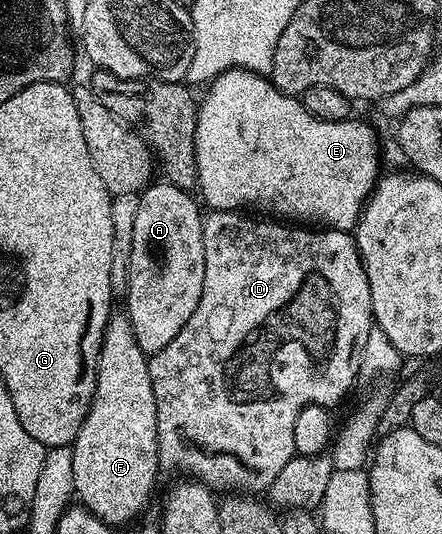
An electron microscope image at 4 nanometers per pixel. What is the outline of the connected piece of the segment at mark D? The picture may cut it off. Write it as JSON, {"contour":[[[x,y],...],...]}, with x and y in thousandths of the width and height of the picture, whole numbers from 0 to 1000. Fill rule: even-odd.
{"contour":[[[482,393],[457,410],[459,423],[459,491],[464,504],[459,506],[459,551],[450,558],[450,573],[441,573],[441,588],[432,588],[432,596],[423,596],[423,610],[414,610],[414,618],[405,618],[405,625],[396,625],[396,633],[387,633],[387,640],[378,640],[378,648],[369,648],[369,655],[344,661],[335,669],[337,699],[342,700],[342,730],[351,730],[351,775],[355,777],[355,873],[367,886],[373,884],[419,884],[410,888],[432,888],[434,897],[450,899],[471,914],[480,914],[500,925],[590,925],[606,916],[613,903],[622,903],[622,895],[631,888],[631,880],[640,880],[640,873],[649,873],[649,865],[667,850],[667,783],[676,783],[676,768],[686,768],[699,757],[719,757],[733,764],[751,766],[753,757],[762,757],[790,734],[790,725],[805,715],[808,704],[819,702],[817,672],[826,661],[830,648],[830,633],[839,625],[839,618],[848,610],[844,596],[844,575],[839,573],[839,536],[830,528],[830,513],[821,502],[817,478],[808,466],[808,451],[792,436],[769,434],[765,427],[735,427],[717,431],[726,434],[706,434],[699,423],[665,423],[654,416],[620,416],[609,408],[590,408],[600,412],[570,412],[563,401],[548,401],[536,393]],[[557,876],[554,899],[527,901],[536,884],[545,884]]]}

